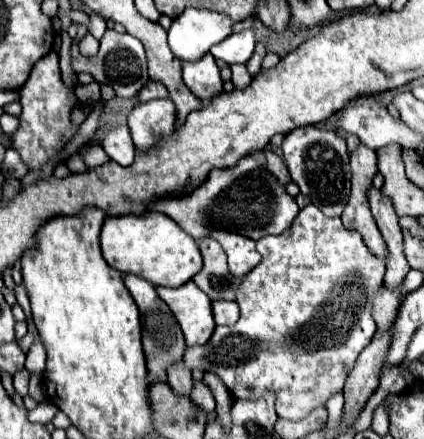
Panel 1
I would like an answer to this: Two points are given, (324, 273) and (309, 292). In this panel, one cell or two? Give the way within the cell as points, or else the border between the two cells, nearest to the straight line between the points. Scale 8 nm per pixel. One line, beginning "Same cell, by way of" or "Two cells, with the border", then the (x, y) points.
Same cell, by way of (318, 285)

